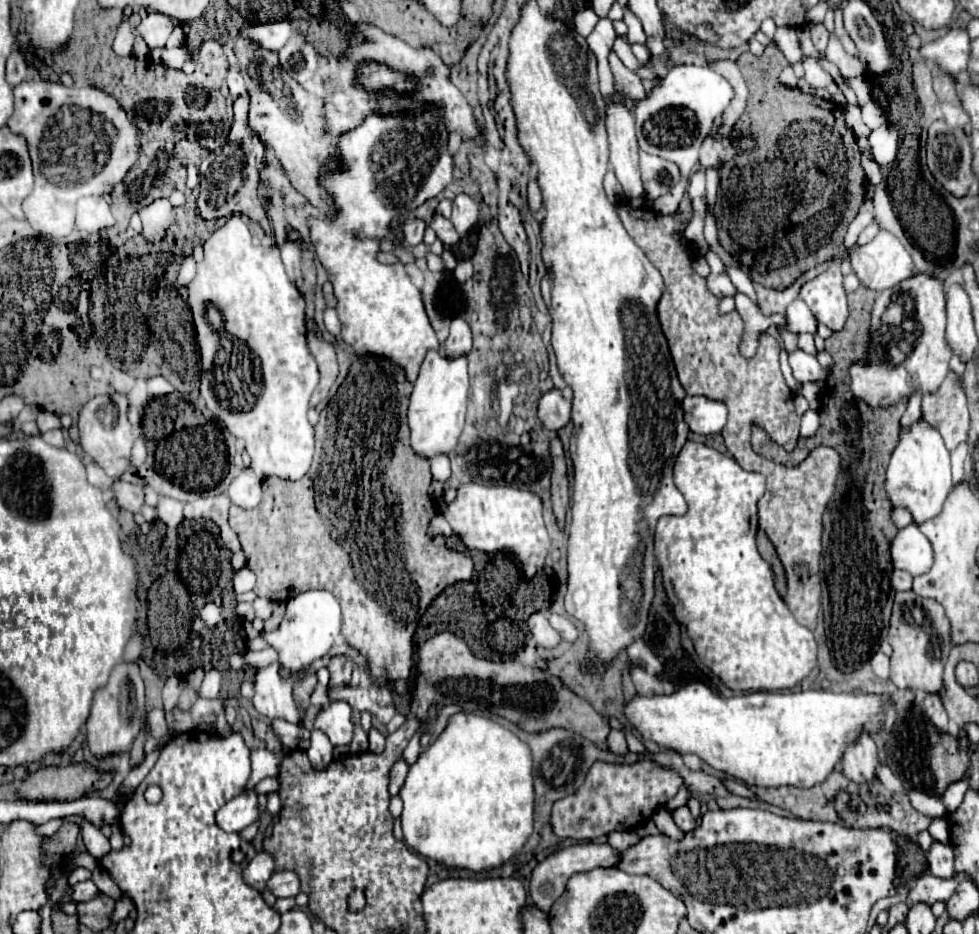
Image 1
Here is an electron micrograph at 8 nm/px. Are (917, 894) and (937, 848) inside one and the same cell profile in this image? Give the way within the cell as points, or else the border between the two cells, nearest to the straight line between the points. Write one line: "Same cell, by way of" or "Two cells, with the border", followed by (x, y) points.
Two cells, with the border (926, 869), (929, 870), (929, 872), (932, 875), (935, 875), (939, 878), (955, 877)

